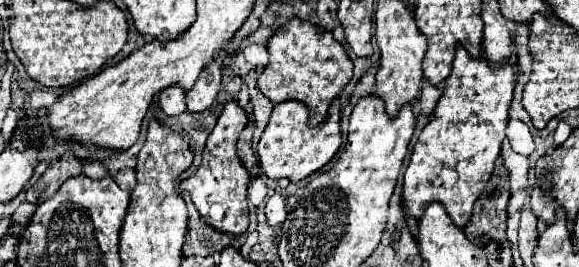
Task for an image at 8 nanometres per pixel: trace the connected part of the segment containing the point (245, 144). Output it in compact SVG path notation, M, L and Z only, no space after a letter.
M249 103L245 111L248 115L249 122L239 137L237 143L237 154L241 159L243 165L247 170L253 169L253 166L257 167L259 165L259 160L254 151L252 150L252 137L253 137L253 109L252 105Z

